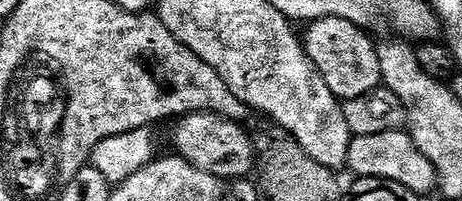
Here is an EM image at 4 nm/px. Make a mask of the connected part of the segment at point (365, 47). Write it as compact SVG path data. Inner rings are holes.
M328 17L315 19L304 31L306 56L314 62L314 68L324 77L328 89L340 101L360 97L382 83L380 61L375 40L370 40L360 28L354 24L353 18L341 19Z

